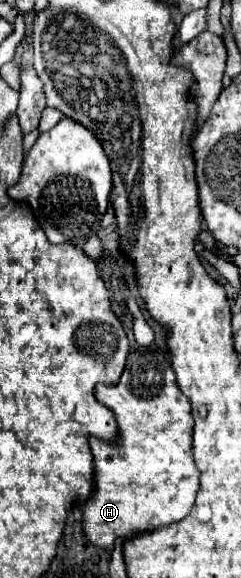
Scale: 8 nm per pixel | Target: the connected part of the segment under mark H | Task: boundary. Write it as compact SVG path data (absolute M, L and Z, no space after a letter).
M137 349L127 357L123 377L115 387L97 387L99 403L115 413L117 437L115 441L91 441L95 487L91 497L77 505L83 511L83 535L89 543L113 549L115 539L133 539L145 531L181 521L193 507L199 489L199 471L193 461L193 415L189 399L175 387L175 373L171 371L169 355L159 349Z

